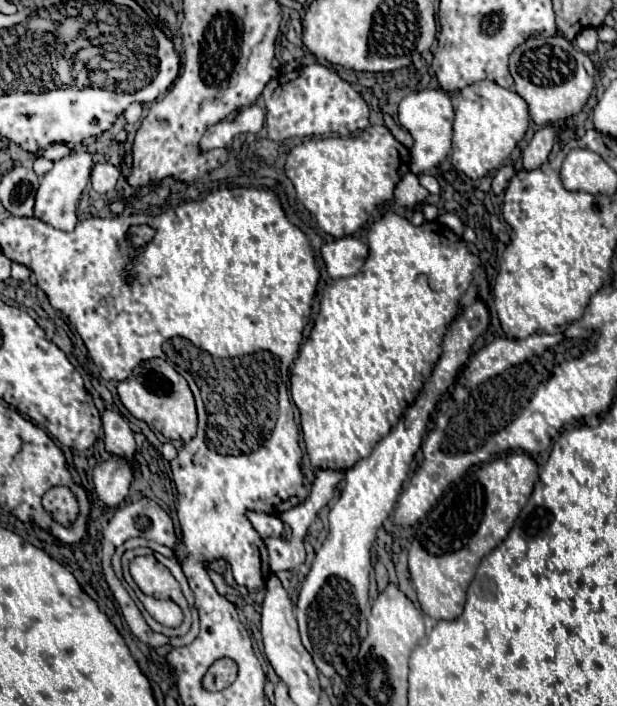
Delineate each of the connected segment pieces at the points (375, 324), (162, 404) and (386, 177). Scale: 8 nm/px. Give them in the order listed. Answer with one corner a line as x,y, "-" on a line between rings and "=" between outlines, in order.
393,211
385,213
379,221
375,221
369,227
367,245
369,245
369,257
367,257
363,269
357,275
353,275
353,277
337,279
337,281
333,281
331,285
325,287
323,297
321,297
321,305
319,305
319,315
315,319
315,325
311,329
309,338
303,343
303,347
299,349
299,357
295,359
295,365
291,369
291,397
293,397
293,403
299,409
299,415
301,415
301,429
303,429
303,439
305,439
307,455
311,459
311,465
319,467
319,469
347,471
359,459
369,457
369,453
373,451
375,443
379,439
383,439
391,431
391,427
399,421
403,411
417,397
419,389
423,387
423,381
431,375
431,369
433,369
433,365
435,365
435,361
439,359
439,353
441,353
441,339
445,335
445,329
453,321
453,317
457,315
459,299
469,289
471,279
473,279
473,271
479,267
479,257
473,257
469,253
465,241
459,235
455,235
449,227
441,225
439,221
425,221
423,225
415,227
403,215
397,215
=
163,359
143,361
129,379
117,385
117,393
121,397
121,403
127,407
127,411
133,417
145,421
151,429
161,431
167,439
189,441
195,435
197,411
195,411
193,393
187,381
=
371,125
356,136
311,139
293,147
285,175
291,179
299,203
317,217
319,227
333,237
347,237
367,223
379,203
393,199
393,189
409,165
409,149
385,125

